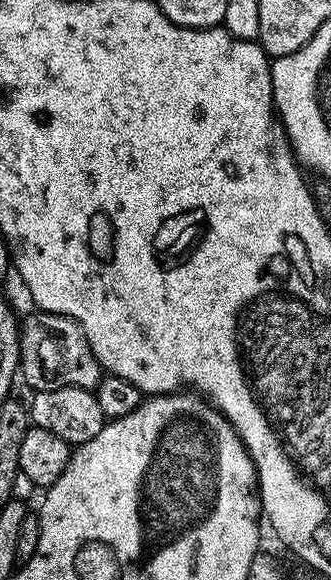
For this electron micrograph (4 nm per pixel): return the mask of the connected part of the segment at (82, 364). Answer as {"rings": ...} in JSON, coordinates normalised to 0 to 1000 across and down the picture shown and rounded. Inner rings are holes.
{"rings":[[[109,534],[103,541],[82,552],[73,548],[57,567],[57,640],[66,659],[73,653],[97,676],[187,667],[296,667],[305,634],[236,557],[145,536]]]}

